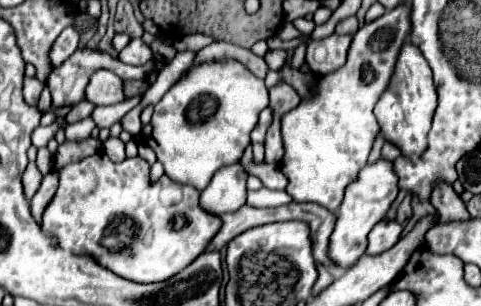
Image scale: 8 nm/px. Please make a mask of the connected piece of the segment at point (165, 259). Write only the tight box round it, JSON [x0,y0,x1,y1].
[41,152,221,282]

